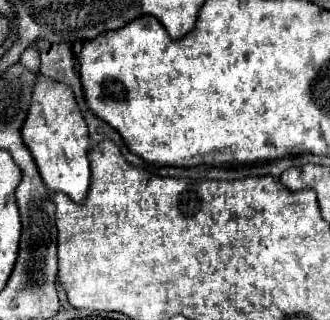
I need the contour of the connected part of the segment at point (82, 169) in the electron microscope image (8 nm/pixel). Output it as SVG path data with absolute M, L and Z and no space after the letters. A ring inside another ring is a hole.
M30 46L20 56L20 64L24 64L24 68L36 76L30 110L22 124L22 140L30 150L44 184L52 192L64 192L72 200L82 202L90 186L88 128L72 90L66 84L56 84L54 80L44 80L44 76L40 76L40 58L36 50L36 46Z

